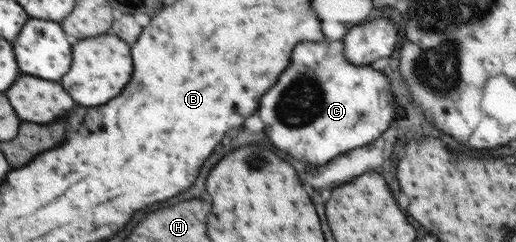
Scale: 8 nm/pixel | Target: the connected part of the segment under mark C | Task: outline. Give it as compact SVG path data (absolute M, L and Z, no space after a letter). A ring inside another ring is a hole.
M323 40L299 42L295 46L285 74L281 74L277 84L261 98L259 116L265 124L265 134L279 150L291 156L301 154L307 162L313 164L325 164L339 154L345 154L355 147L365 146L377 140L395 118L395 107L391 84L383 71L376 70L371 64L355 65L351 61L347 62L343 56L341 40Z

